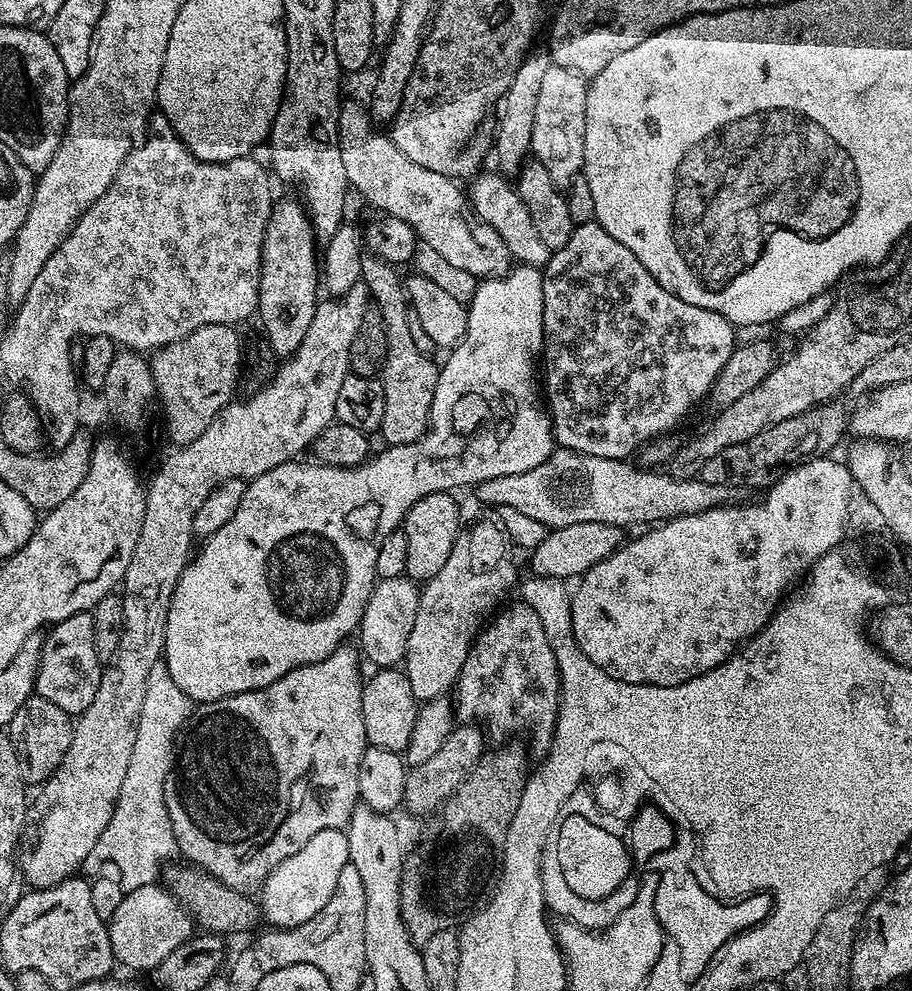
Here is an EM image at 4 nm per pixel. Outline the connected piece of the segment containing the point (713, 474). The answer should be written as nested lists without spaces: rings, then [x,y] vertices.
[[[840,402],[820,404],[808,412],[798,414],[794,418],[786,418],[786,422],[778,422],[762,434],[754,434],[750,442],[738,442],[738,446],[726,446],[706,466],[702,466],[699,479],[710,482],[714,486],[730,486],[741,490],[760,488],[767,490],[784,475],[785,471],[795,465],[804,464],[807,460],[824,458],[828,452],[844,436],[844,428],[849,427],[850,412]]]

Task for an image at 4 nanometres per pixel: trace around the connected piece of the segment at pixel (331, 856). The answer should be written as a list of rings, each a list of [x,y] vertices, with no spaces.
[[[338,828],[318,830],[298,854],[290,854],[286,862],[279,864],[264,880],[264,886],[258,896],[258,903],[263,919],[277,929],[293,928],[302,922],[310,922],[314,914],[330,902],[338,886],[338,874],[342,866],[348,863],[348,834]]]

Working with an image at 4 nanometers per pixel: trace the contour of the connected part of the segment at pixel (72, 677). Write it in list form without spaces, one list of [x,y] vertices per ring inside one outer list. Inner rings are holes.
[[[92,613],[70,614],[70,618],[59,620],[47,629],[40,651],[35,695],[46,698],[46,702],[54,702],[54,706],[66,710],[69,716],[79,717],[86,706],[94,702],[94,694],[98,694],[101,671],[98,650],[94,650]]]

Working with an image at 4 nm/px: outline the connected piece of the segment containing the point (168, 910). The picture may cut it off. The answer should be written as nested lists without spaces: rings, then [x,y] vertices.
[[[159,883],[125,891],[122,903],[119,904],[118,910],[114,910],[112,919],[107,921],[107,925],[115,963],[125,964],[128,968],[145,968],[145,970],[157,968],[167,956],[174,950],[178,950],[178,946],[182,946],[189,940],[194,932],[194,921],[189,916],[187,908],[172,895],[167,887]]]

